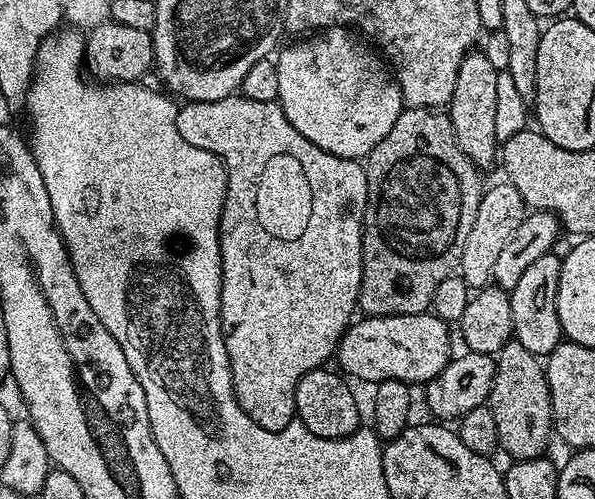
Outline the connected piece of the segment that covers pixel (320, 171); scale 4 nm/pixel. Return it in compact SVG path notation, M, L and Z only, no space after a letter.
M232 96L208 102L184 101L179 106L177 130L193 148L205 148L213 152L227 169L227 195L221 212L219 225L219 247L221 248L221 328L225 340L225 352L229 356L231 379L241 408L254 422L266 430L284 430L289 423L296 421L295 393L303 374L320 369L327 357L339 349L341 336L347 331L357 314L361 272L363 271L363 217L367 207L367 172L362 161L354 158L333 156L317 144L305 140L279 107L278 101L262 102L242 96Z

